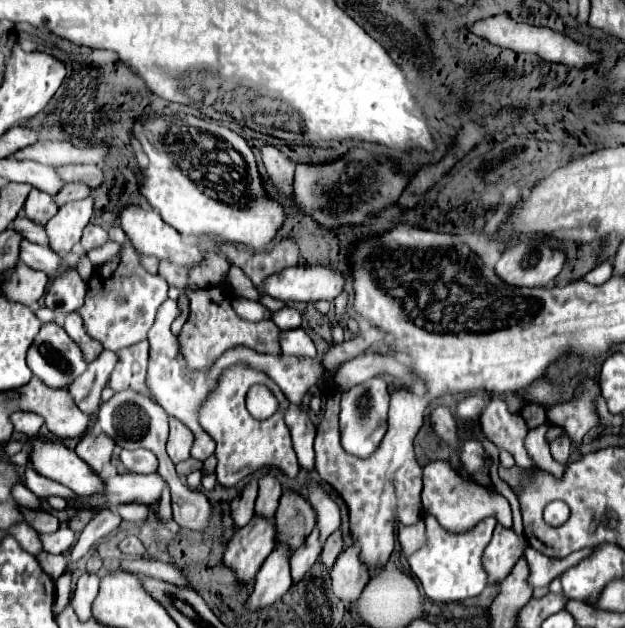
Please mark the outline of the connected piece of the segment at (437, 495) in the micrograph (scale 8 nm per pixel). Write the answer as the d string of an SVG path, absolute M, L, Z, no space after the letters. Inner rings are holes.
M433 461L423 469L423 509L433 513L439 525L453 533L469 531L485 517L495 517L505 527L513 525L511 505L501 493L463 479L447 461Z

